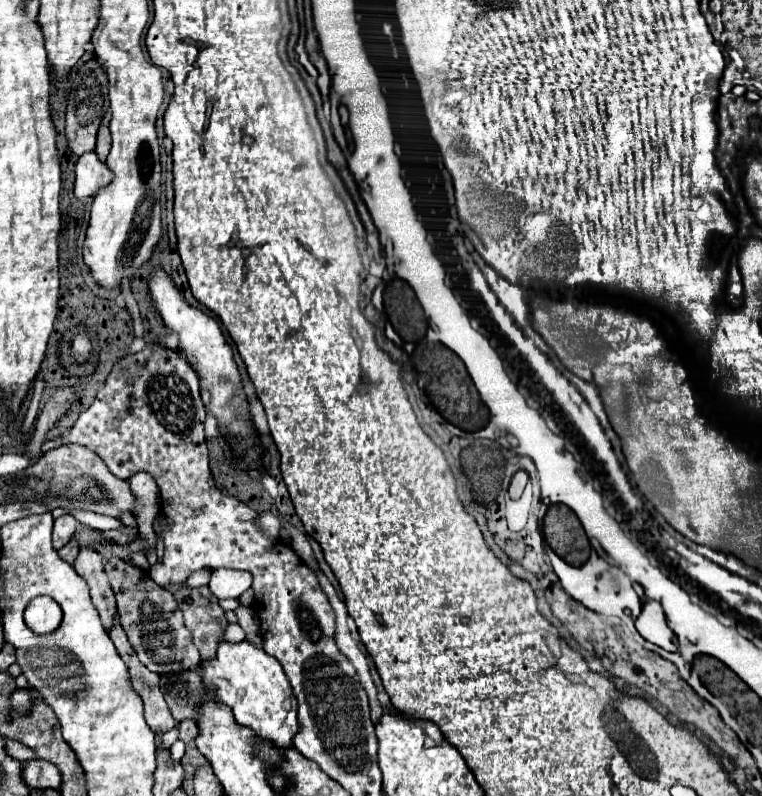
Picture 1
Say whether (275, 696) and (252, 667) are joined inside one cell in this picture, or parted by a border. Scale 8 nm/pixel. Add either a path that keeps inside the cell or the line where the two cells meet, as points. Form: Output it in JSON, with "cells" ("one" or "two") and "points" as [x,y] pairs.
{"cells":"one","points":[[265,681]]}

